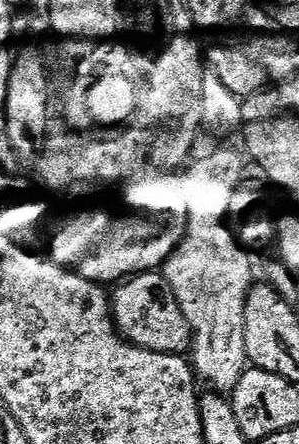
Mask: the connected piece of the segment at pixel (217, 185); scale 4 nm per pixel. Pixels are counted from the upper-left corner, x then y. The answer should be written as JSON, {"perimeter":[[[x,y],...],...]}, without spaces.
{"perimeter":[[[223,146],[216,147],[214,152],[198,157],[182,173],[184,176],[181,191],[183,199],[187,202],[187,233],[161,269],[181,306],[181,314],[185,314],[187,325],[191,327],[193,333],[189,349],[189,360],[193,365],[193,371],[200,381],[208,380],[211,383],[210,387],[219,394],[231,393],[248,367],[245,350],[245,304],[252,283],[256,279],[255,268],[251,265],[252,253],[236,240],[227,218],[229,202],[233,199],[237,186],[241,186],[245,179],[243,173],[245,156],[242,151],[239,152]]]}

